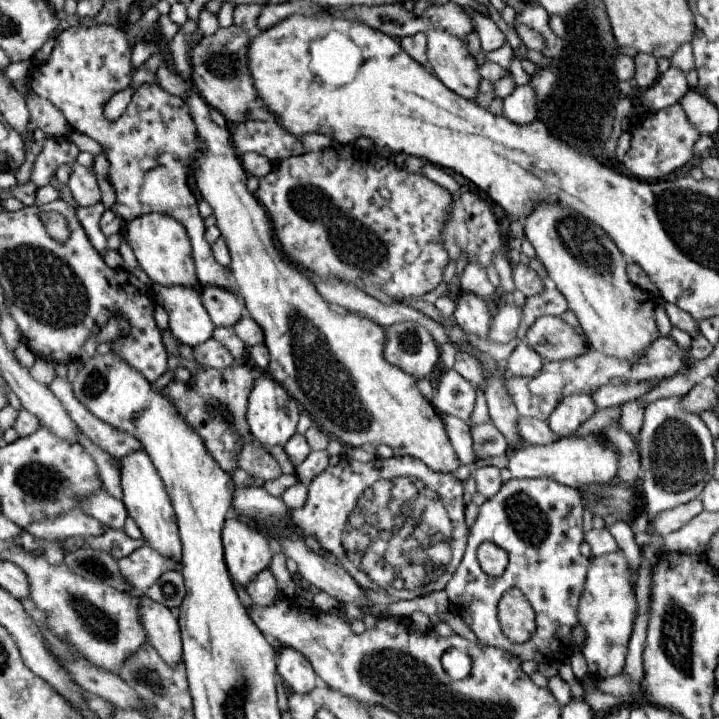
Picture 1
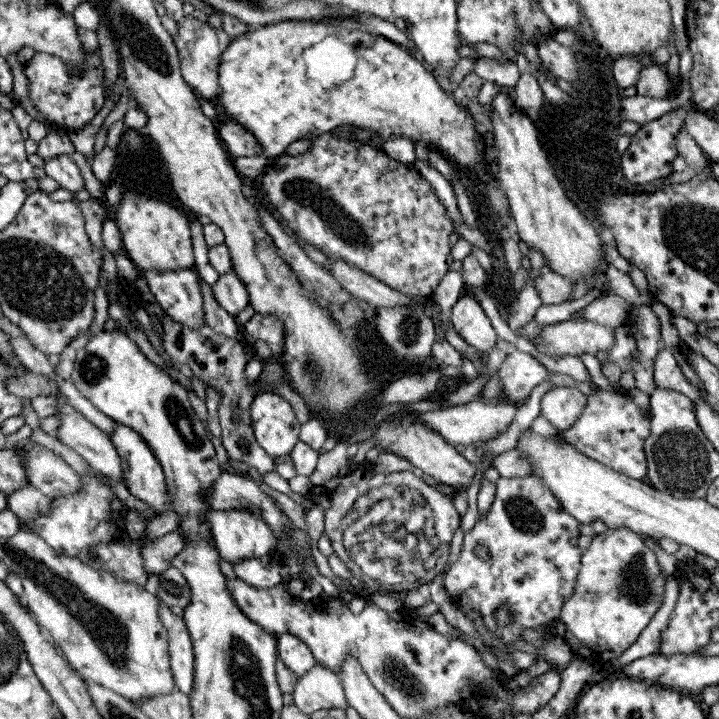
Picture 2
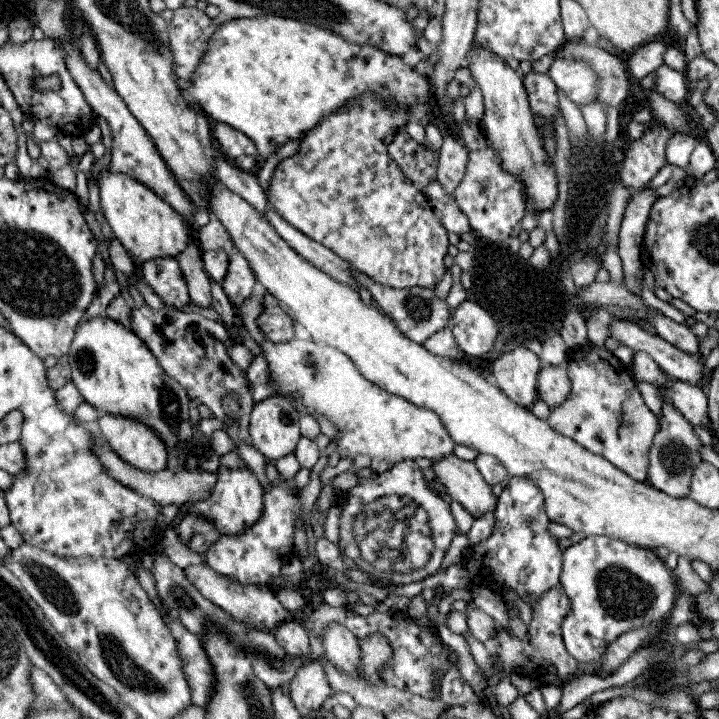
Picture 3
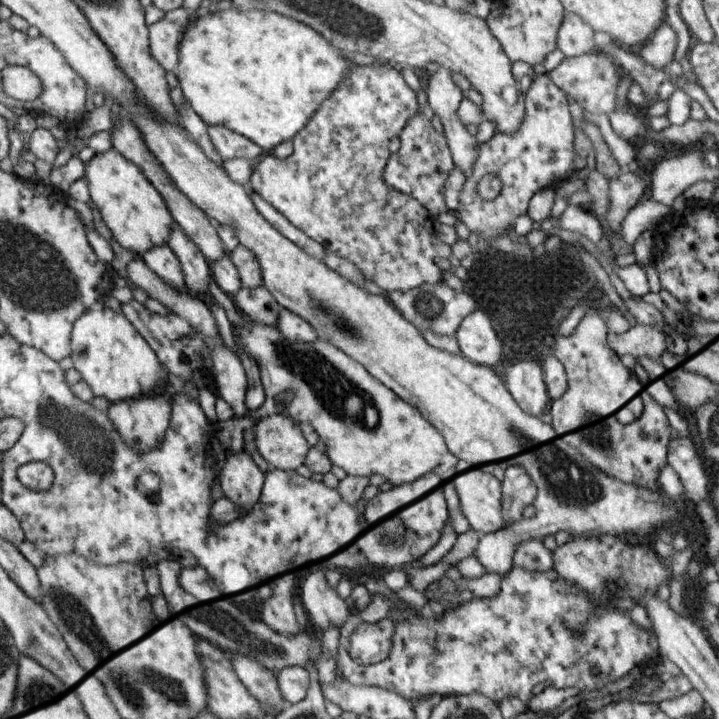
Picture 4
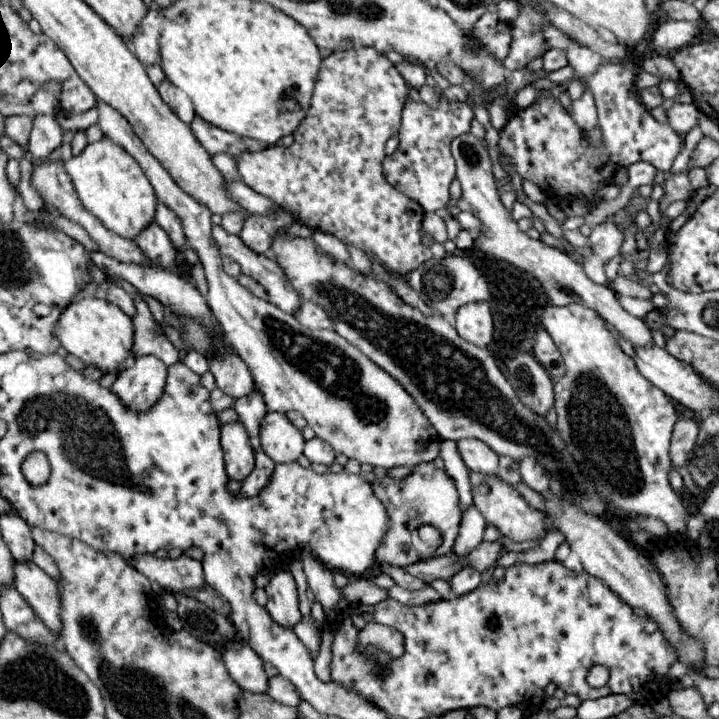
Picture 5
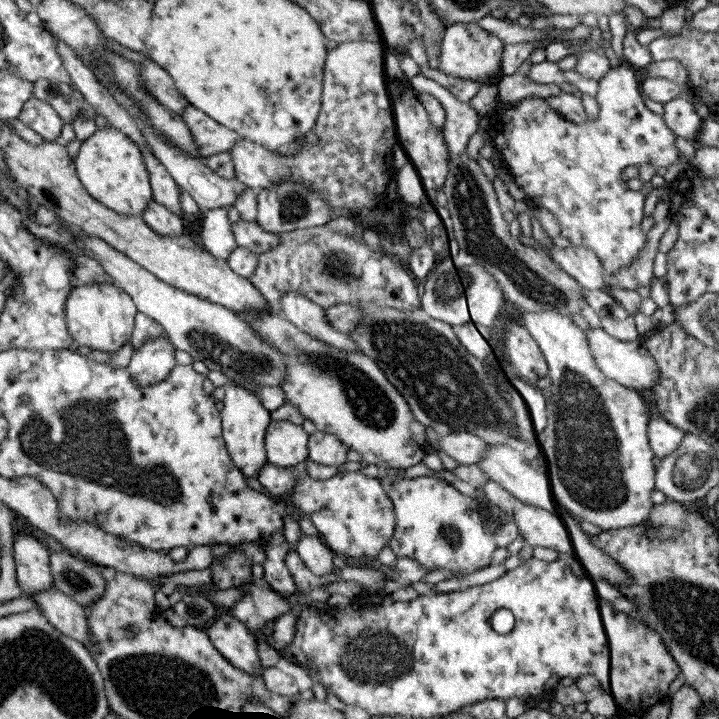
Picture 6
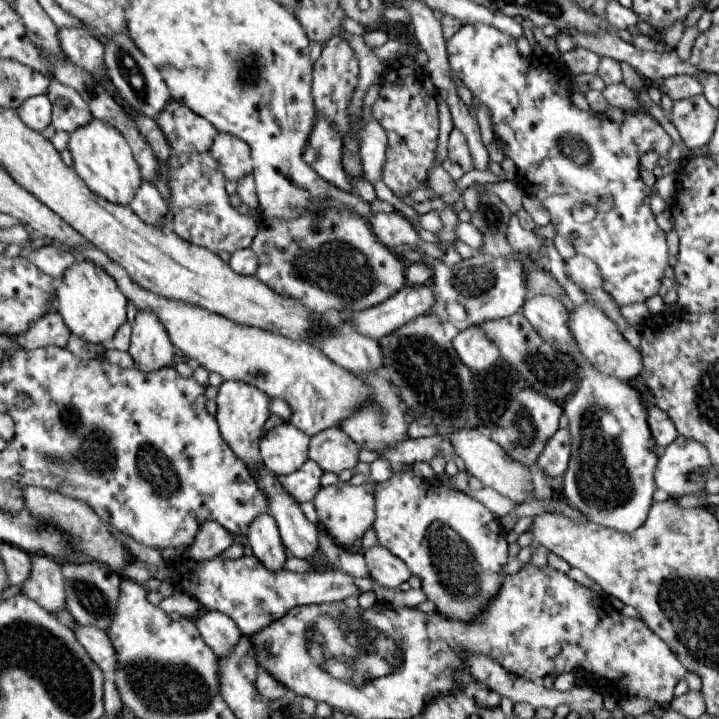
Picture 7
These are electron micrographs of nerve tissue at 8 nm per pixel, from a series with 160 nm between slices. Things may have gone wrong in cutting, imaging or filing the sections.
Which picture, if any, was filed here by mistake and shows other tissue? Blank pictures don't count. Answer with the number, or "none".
none

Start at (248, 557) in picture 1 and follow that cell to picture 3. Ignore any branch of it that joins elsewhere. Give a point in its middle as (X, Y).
(236, 504)

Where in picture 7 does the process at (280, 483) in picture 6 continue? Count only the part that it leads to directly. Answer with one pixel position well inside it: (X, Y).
(304, 484)

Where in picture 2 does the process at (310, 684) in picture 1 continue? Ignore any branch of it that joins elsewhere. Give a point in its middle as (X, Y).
(292, 652)

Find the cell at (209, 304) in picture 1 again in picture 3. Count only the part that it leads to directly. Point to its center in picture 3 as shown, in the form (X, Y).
(238, 284)

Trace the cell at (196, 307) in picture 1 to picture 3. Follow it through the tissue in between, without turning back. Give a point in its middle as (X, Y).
(162, 276)

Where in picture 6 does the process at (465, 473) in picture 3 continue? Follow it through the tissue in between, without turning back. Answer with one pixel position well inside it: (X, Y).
(539, 528)

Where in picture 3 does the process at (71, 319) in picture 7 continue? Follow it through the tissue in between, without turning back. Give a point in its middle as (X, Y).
(114, 374)

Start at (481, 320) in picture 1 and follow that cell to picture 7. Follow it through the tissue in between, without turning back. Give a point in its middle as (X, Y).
(474, 351)

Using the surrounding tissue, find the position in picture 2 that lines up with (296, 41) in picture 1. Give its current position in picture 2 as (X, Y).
(293, 47)

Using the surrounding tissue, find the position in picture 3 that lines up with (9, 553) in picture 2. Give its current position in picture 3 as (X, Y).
(8, 555)

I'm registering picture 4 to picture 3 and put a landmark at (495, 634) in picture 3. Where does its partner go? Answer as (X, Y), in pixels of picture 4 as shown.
(492, 629)

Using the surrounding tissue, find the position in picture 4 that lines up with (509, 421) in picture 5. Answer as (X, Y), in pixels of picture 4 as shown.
(511, 439)

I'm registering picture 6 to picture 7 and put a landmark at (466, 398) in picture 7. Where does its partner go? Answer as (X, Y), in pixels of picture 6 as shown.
(472, 396)

